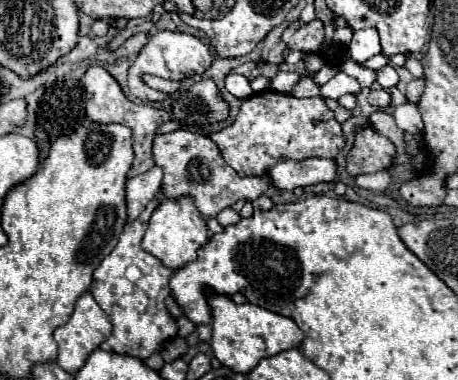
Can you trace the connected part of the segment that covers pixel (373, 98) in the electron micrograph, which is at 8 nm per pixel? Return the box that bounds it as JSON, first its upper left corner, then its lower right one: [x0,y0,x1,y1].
[369,89,391,109]

